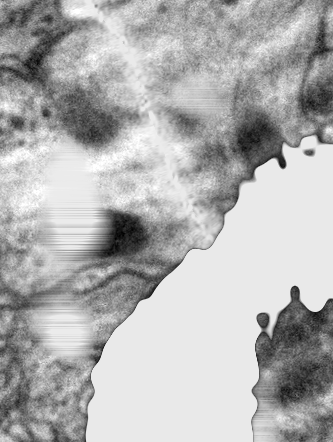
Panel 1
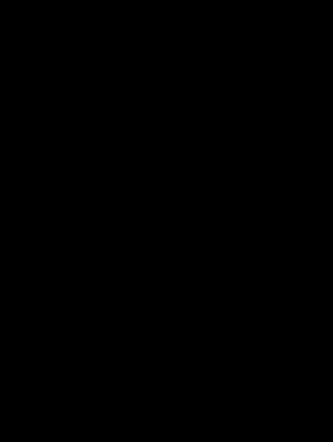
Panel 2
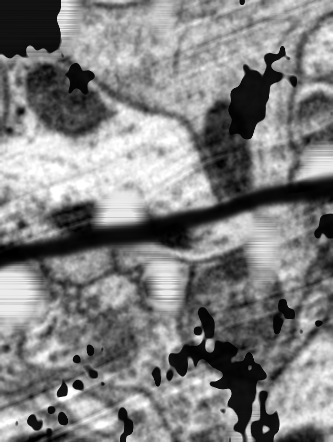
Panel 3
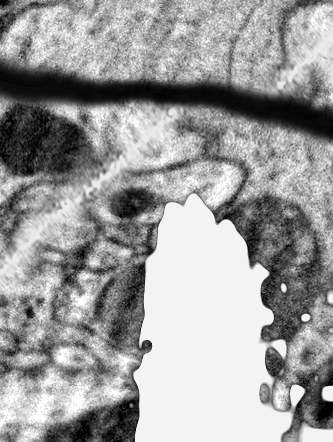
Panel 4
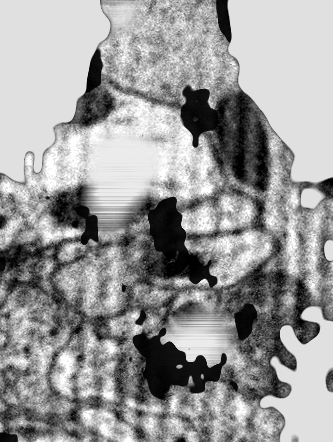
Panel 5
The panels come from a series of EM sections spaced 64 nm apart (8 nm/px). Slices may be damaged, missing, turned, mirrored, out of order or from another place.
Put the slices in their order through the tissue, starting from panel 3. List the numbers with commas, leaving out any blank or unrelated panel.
3, 5, 1, 4

